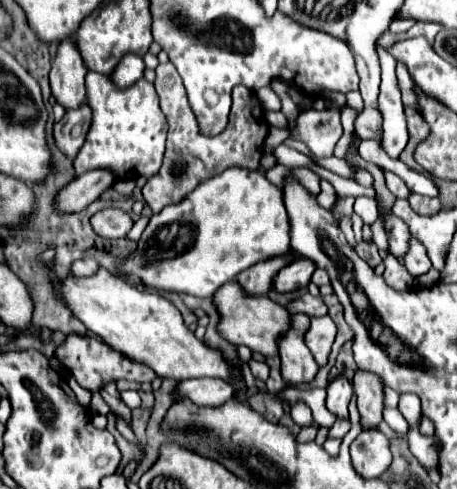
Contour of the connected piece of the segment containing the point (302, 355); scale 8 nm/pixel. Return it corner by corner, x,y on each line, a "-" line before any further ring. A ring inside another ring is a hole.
295,313
291,321
291,331
279,341
281,357
281,377
287,385
311,383
319,371
311,351
303,343
303,333
309,327
309,315

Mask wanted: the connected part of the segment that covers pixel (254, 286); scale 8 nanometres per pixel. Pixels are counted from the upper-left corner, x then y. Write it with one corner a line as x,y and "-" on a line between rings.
281,255
281,257
273,257
271,261
255,263
251,269
239,273
237,281
247,295
267,295
273,283
273,275
281,269
281,265
289,261
291,261
289,255

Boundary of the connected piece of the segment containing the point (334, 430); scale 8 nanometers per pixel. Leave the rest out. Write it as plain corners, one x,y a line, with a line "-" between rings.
337,419
329,429
328,438
343,438
351,428
349,419

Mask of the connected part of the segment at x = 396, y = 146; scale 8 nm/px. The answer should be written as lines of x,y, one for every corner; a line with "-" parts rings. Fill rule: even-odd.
377,45
377,53
381,61
381,87
377,99
377,109
383,117
381,145
391,159
397,159
407,143
407,125
401,103
401,91
397,87
397,77
395,77
395,59
381,45

